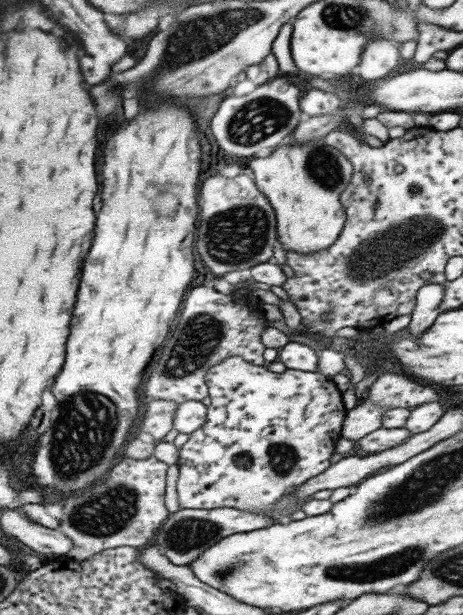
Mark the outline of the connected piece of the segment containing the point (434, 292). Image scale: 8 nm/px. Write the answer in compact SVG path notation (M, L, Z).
M425 283L419 288L415 297L415 305L411 312L411 319L407 325L408 336L415 340L430 328L432 320L440 312L440 300L443 291L438 284Z

